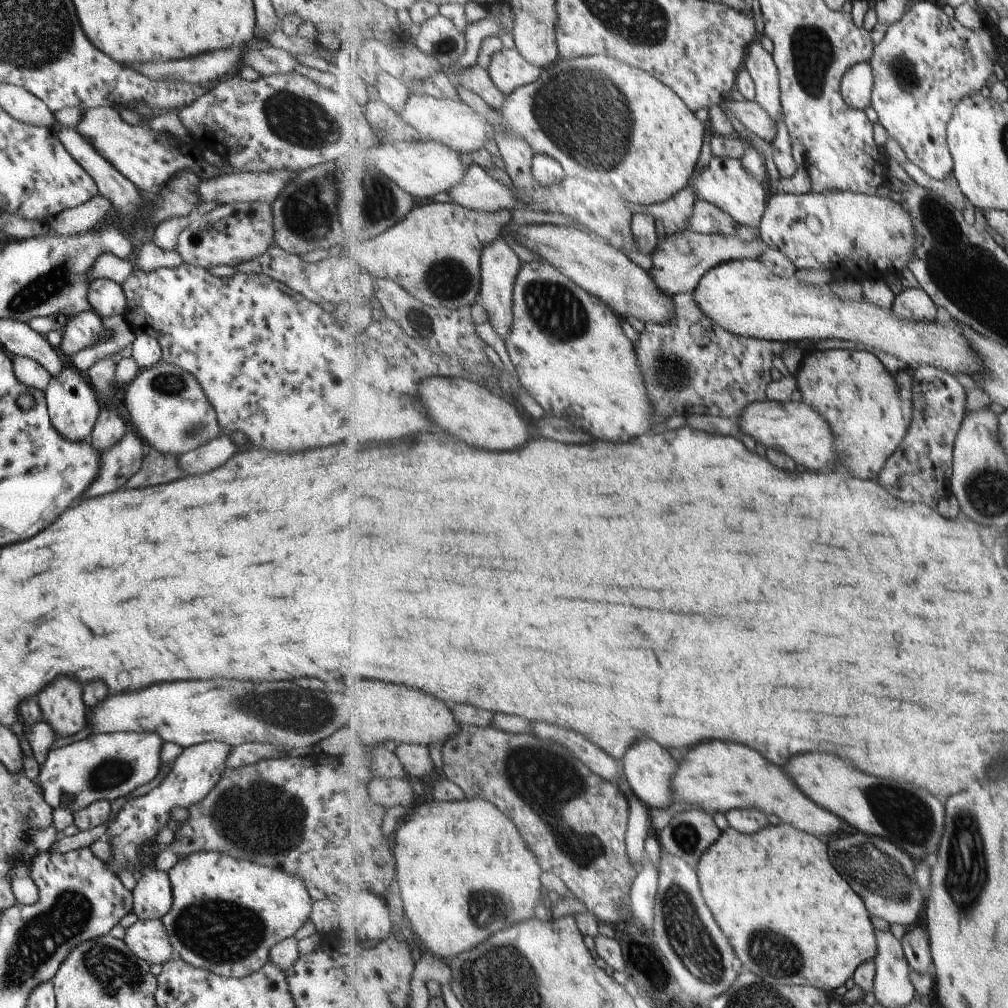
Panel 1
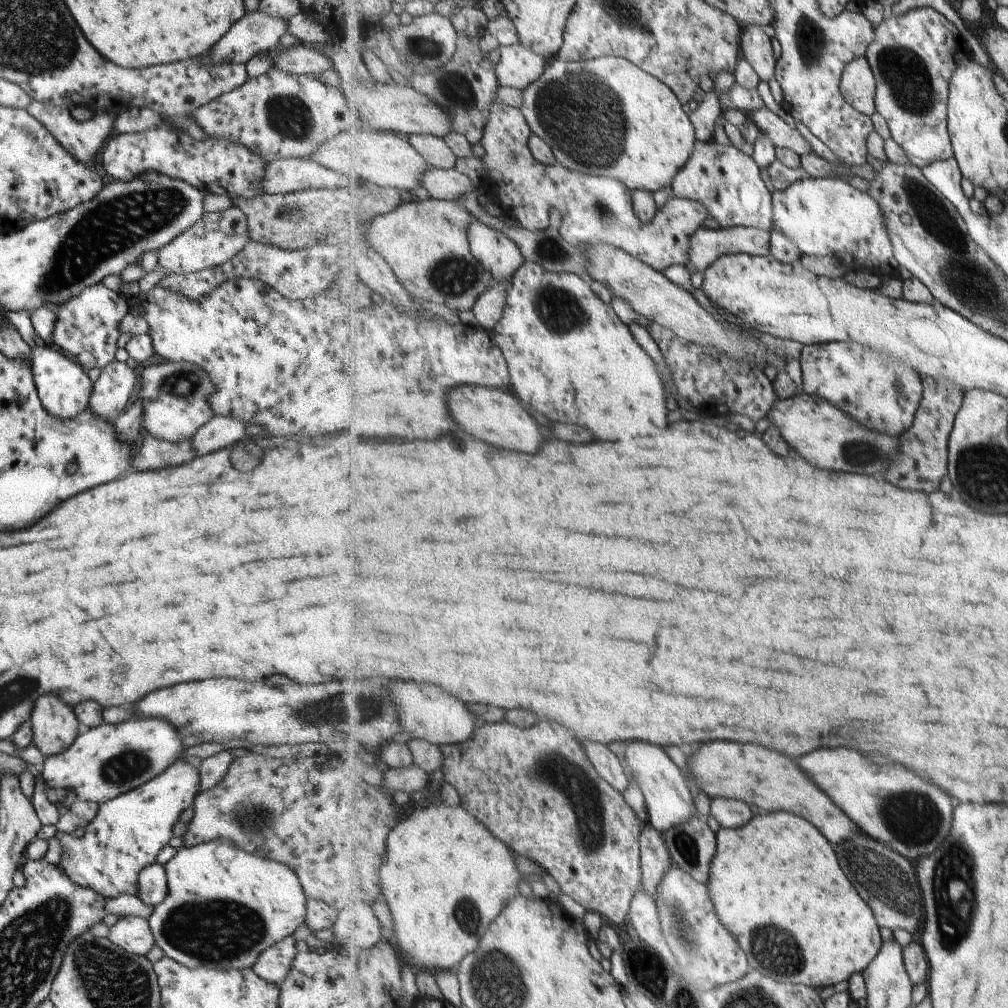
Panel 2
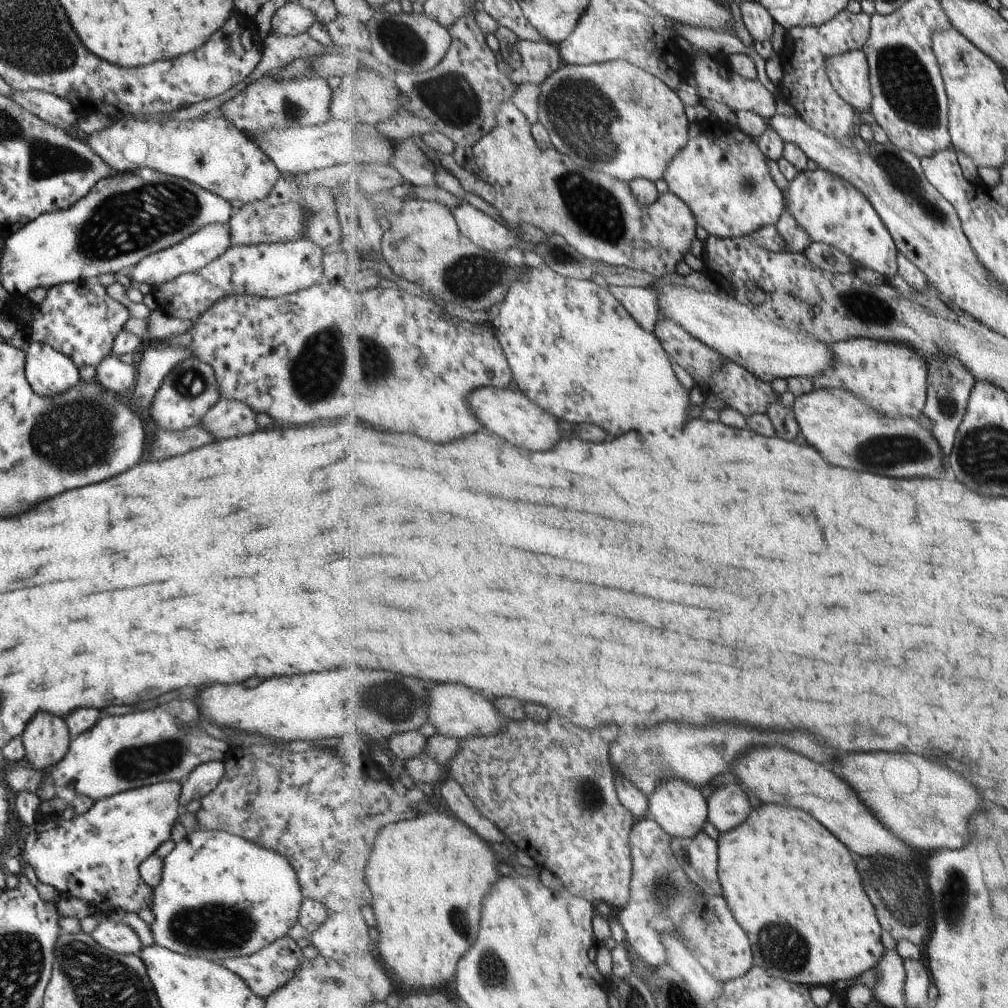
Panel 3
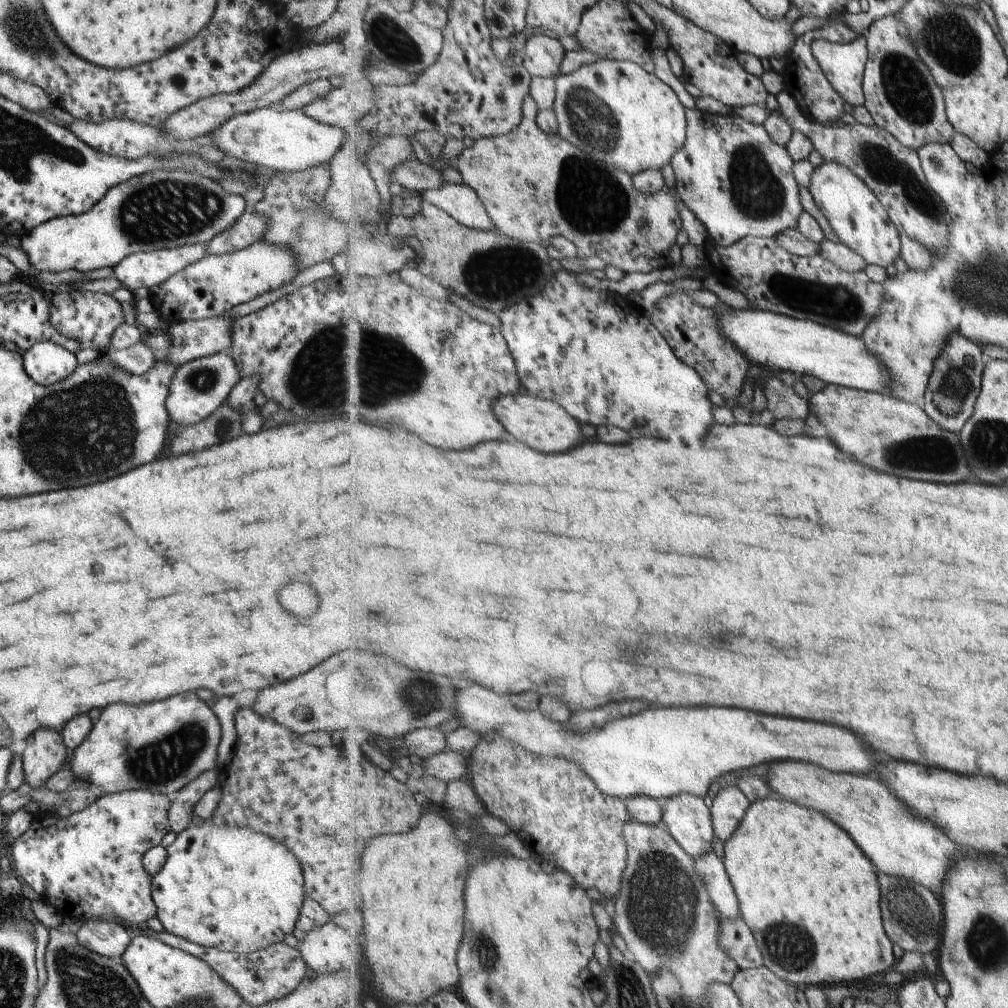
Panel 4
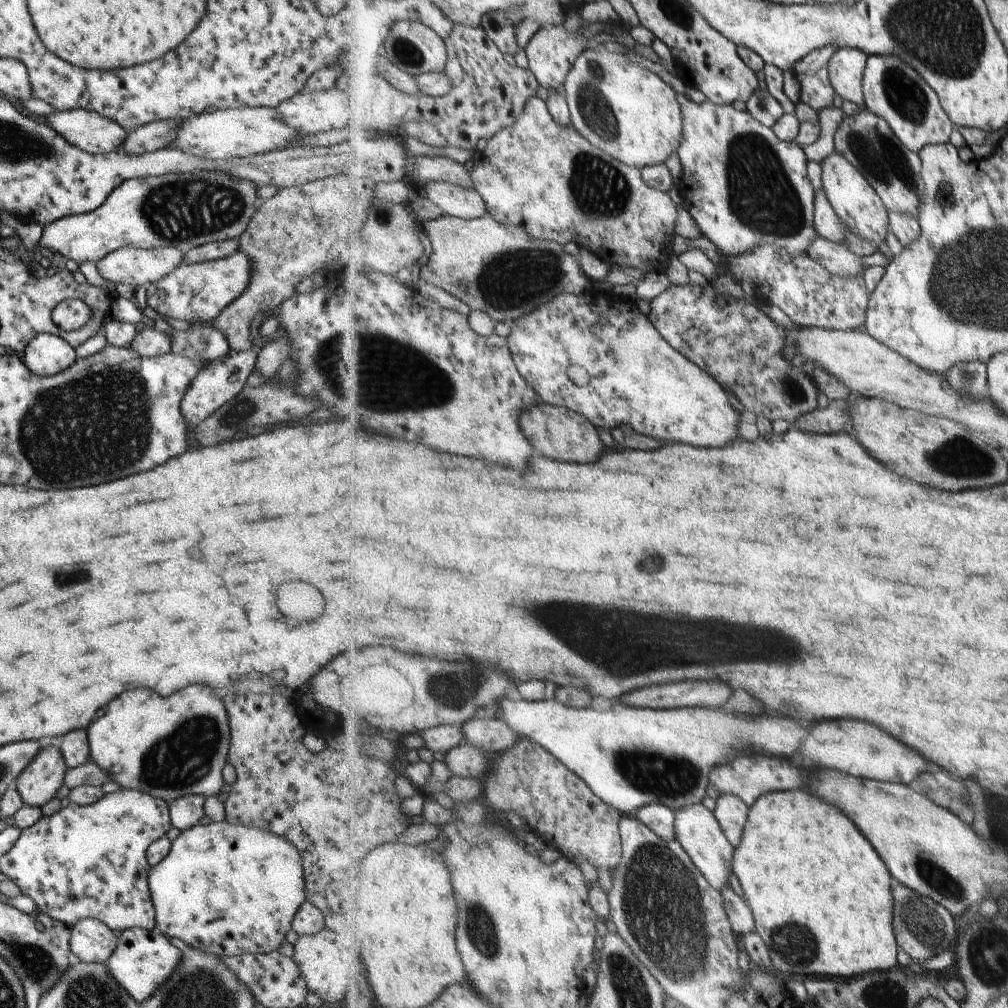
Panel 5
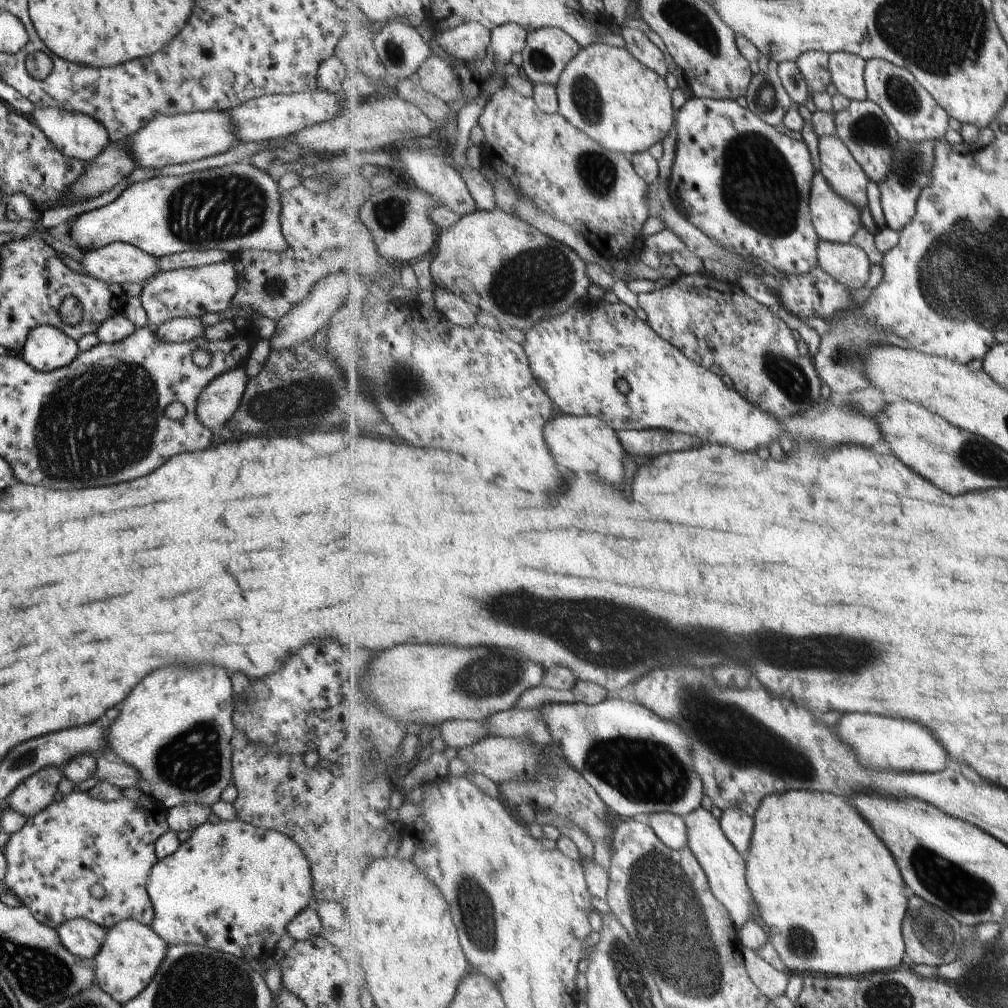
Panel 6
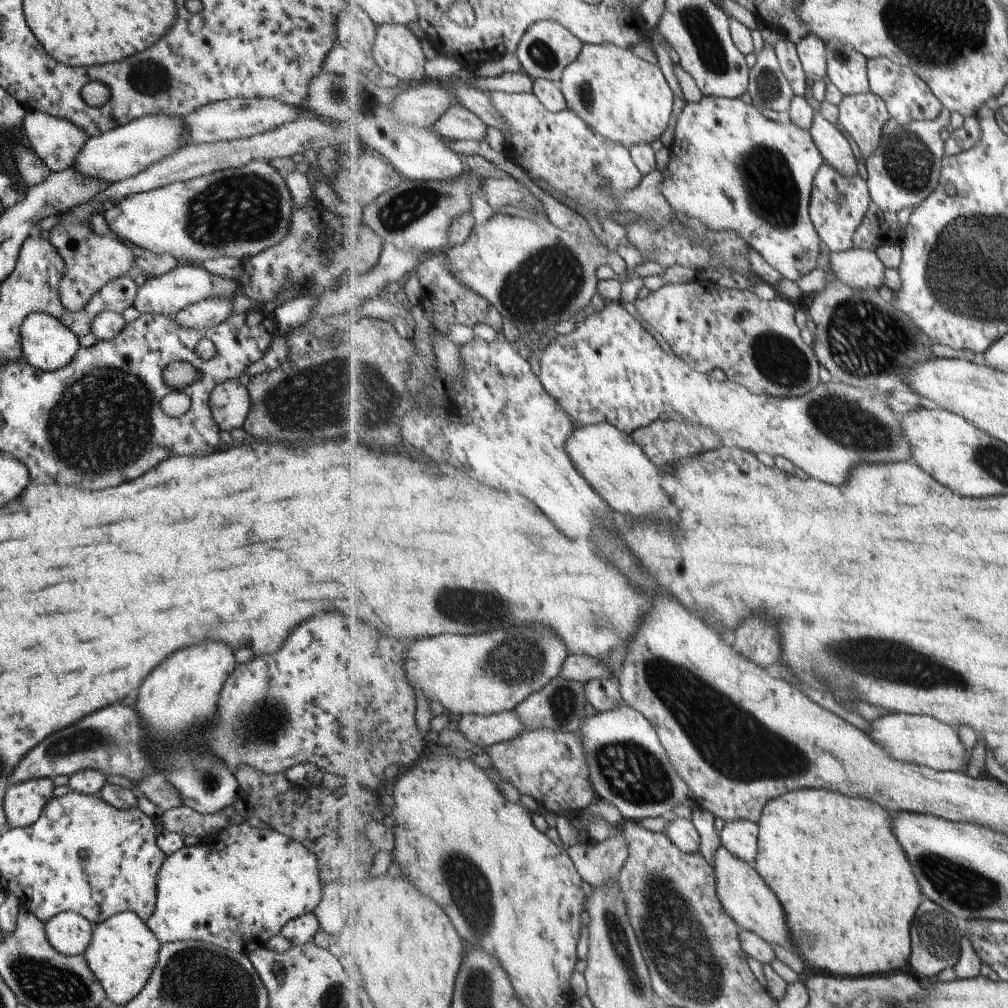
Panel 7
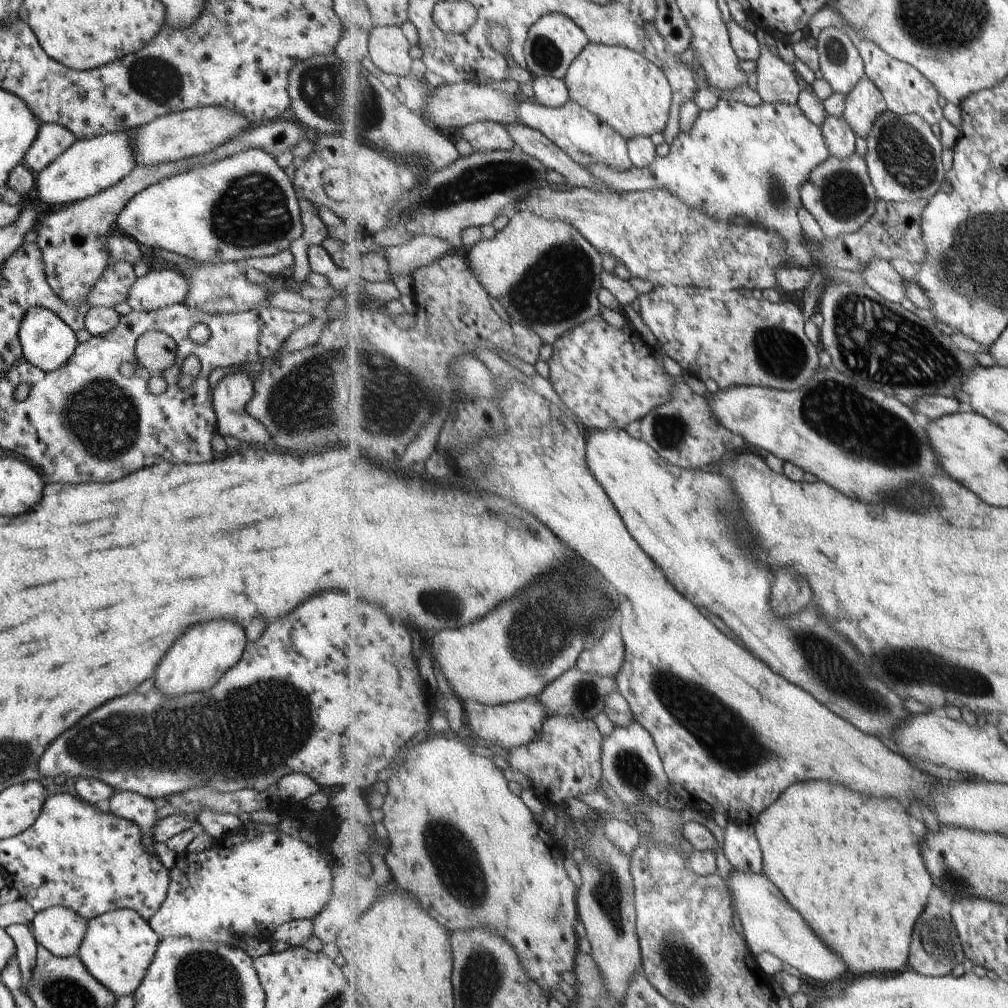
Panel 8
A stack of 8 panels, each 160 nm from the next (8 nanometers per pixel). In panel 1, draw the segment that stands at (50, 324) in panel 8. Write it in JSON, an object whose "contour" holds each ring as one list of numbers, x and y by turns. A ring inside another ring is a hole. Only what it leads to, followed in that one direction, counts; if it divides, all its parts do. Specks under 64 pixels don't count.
{"contour":[[64,368,56,377,50,376,43,394,45,411,56,432,71,442,82,443,88,440,101,404,85,375,78,370]]}

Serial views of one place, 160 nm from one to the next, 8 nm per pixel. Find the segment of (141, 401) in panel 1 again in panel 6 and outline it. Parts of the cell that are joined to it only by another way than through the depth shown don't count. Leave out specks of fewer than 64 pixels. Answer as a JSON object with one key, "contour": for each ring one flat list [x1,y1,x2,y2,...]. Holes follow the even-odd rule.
{"contour":[[245,364,224,370,197,395,195,416,211,434,218,434,241,400,248,379,244,367]]}

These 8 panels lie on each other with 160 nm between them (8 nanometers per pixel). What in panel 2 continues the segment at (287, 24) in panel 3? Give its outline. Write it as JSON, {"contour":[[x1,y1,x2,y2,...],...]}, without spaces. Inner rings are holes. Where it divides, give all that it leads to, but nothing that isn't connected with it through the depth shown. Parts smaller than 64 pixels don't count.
{"contour":[[257,11,245,12,216,43,208,48,206,51,206,64,211,67,227,63,244,65,245,62,258,53,265,54,266,50,271,50,277,44,279,37,285,33,285,29,286,24,283,19]]}

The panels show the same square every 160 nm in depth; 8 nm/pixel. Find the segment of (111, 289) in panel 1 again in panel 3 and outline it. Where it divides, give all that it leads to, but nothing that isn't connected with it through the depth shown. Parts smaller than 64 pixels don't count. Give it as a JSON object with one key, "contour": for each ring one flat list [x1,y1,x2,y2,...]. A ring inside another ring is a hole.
{"contour":[[96,280,61,283,47,289,45,298,35,306,28,326,28,340,49,345,53,350,66,356,78,369,95,368,112,352,113,339,122,330,123,323,129,318,127,309,107,295,105,287]]}

